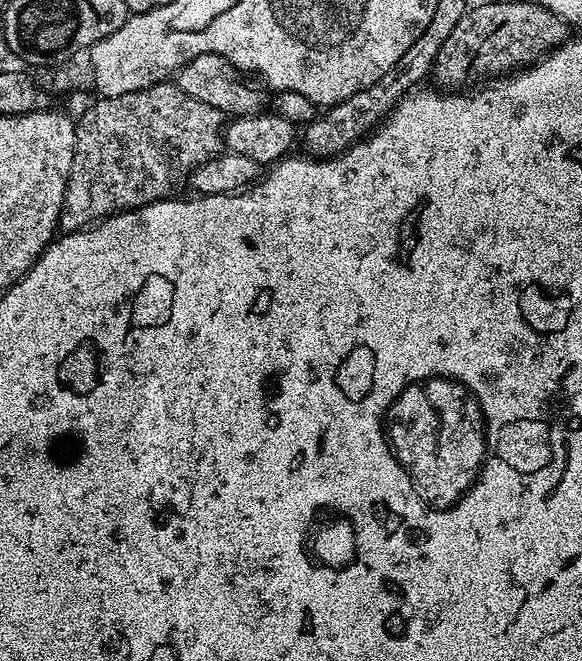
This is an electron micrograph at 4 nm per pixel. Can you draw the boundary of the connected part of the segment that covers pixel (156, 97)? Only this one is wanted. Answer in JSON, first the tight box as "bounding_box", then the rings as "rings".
{"bounding_box":[58,82,224,233],"rings":[[[175,82],[97,101],[83,109],[84,117],[76,125],[74,162],[58,225],[61,233],[79,232],[117,212],[171,197],[176,180],[183,181],[193,168],[222,152],[224,113],[190,98]]]}

